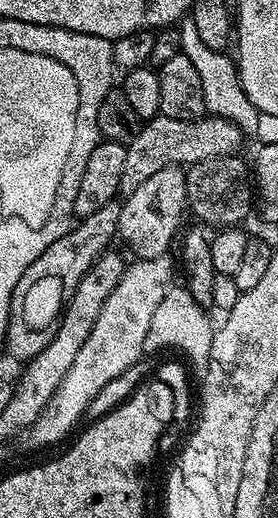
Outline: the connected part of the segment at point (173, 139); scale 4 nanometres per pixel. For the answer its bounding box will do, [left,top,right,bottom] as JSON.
[119,115,245,194]

